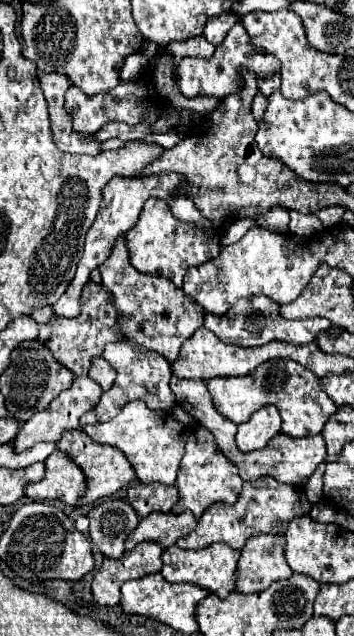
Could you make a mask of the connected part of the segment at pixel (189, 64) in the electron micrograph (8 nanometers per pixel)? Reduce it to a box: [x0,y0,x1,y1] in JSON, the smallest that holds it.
[175,23,279,99]

